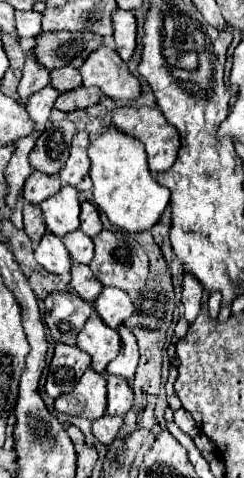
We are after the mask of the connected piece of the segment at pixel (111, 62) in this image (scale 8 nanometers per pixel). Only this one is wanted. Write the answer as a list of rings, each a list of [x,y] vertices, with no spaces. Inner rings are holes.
[[[100,45],[86,57],[80,75],[86,87],[96,85],[112,99],[136,99],[140,95],[140,81],[130,75],[126,63],[108,45]]]

